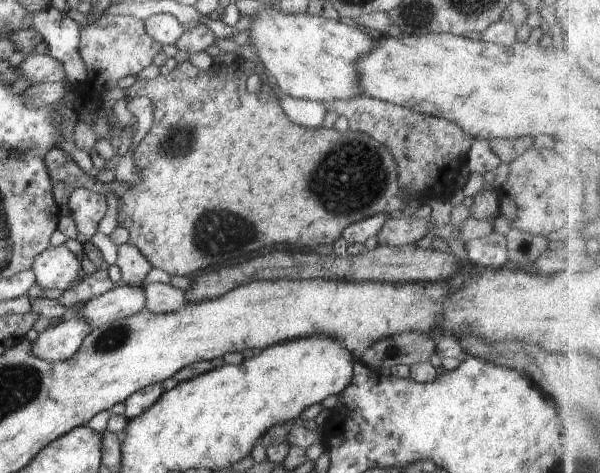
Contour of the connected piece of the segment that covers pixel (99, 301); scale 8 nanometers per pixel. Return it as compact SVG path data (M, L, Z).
M117 284L101 296L73 308L73 316L85 318L94 329L105 323L137 314L145 308L146 296L142 285L132 287Z

